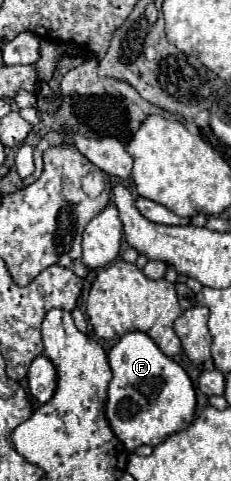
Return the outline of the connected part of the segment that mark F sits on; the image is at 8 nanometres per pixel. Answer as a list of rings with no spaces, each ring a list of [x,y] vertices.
[[[129,331],[125,333],[109,351],[107,355],[109,367],[113,371],[113,379],[109,383],[107,403],[105,403],[105,415],[107,421],[117,435],[117,439],[125,445],[127,451],[135,451],[139,445],[155,447],[163,443],[173,433],[181,431],[193,421],[195,415],[195,389],[189,379],[189,375],[167,355],[161,353],[161,349],[155,345],[155,341],[143,333],[143,331]]]

